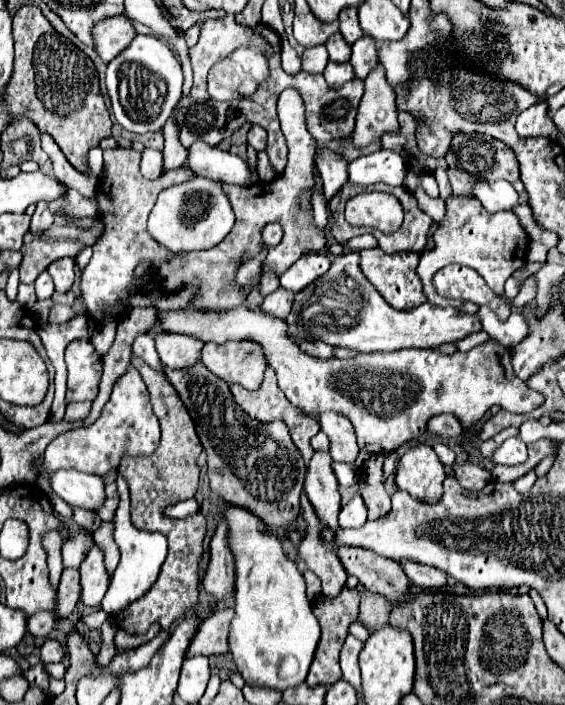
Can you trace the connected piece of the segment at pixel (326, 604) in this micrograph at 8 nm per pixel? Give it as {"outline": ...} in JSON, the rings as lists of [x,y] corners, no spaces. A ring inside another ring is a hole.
{"outline":[[[344,586],[342,592],[334,598],[330,596],[318,596],[314,602],[312,602],[312,612],[314,616],[318,618],[320,622],[320,628],[322,628],[322,636],[320,636],[320,644],[316,648],[316,654],[314,654],[314,660],[310,664],[310,672],[308,672],[308,678],[306,678],[306,684],[308,686],[318,686],[318,684],[334,684],[336,680],[340,680],[340,664],[338,664],[338,654],[340,654],[340,648],[344,644],[344,638],[348,634],[348,626],[352,622],[358,620],[358,604],[360,604],[360,592],[358,588],[348,588]]]}

